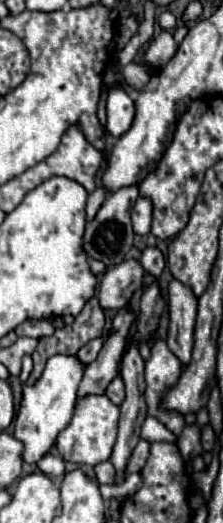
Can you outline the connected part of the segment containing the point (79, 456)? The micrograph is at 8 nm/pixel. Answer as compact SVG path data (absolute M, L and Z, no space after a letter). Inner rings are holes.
M106 395L78 397L70 425L64 431L60 431L56 439L56 449L62 455L62 459L78 465L98 465L102 461L108 461L116 443L118 417L120 409Z

